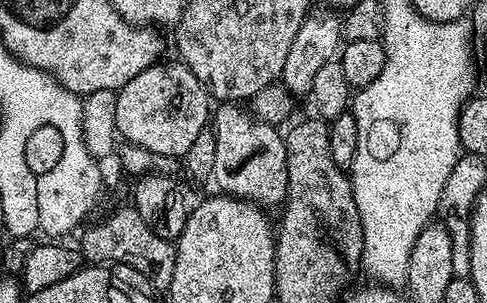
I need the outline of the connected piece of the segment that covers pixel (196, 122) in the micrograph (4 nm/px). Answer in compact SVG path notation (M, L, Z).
M165 63L153 64L117 89L115 126L122 141L138 144L155 154L183 158L195 143L195 137L210 123L211 97L185 64Z

